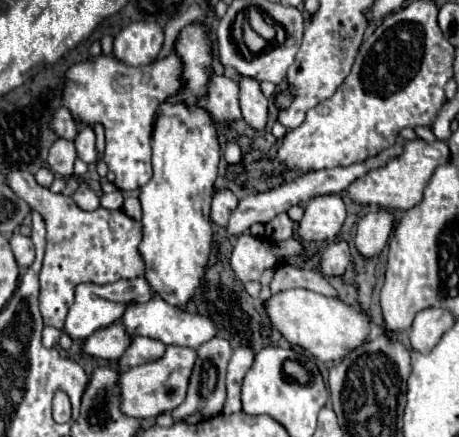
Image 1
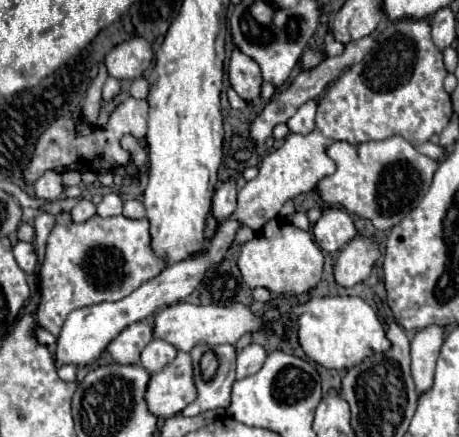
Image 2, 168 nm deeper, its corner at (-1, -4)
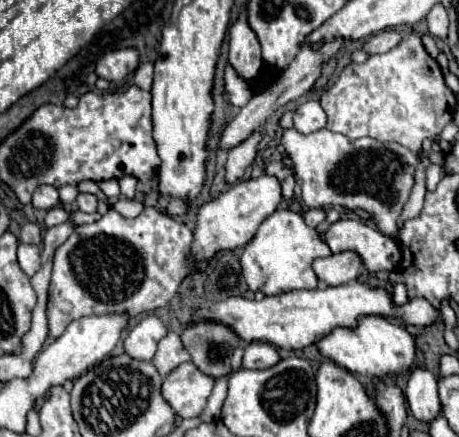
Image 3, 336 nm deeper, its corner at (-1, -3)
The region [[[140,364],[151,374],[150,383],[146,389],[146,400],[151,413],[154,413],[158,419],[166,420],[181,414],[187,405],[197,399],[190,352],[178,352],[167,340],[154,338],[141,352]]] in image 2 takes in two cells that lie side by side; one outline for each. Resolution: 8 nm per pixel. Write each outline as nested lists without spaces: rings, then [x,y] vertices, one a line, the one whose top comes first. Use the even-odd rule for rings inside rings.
[[[154,338],[141,352],[140,364],[150,374],[160,373],[174,361],[178,350],[165,339]]]
[[[178,352],[174,361],[166,365],[160,373],[151,374],[150,383],[146,389],[147,406],[160,420],[166,420],[181,411],[197,399],[198,393],[194,383],[194,370],[190,352]]]

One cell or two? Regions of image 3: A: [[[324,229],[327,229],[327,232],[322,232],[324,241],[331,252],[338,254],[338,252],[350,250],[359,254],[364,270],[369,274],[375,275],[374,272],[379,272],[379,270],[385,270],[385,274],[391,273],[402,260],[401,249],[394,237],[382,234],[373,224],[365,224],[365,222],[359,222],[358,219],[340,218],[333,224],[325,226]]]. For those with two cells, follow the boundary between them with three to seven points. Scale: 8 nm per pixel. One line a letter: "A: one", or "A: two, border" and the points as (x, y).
A: one

